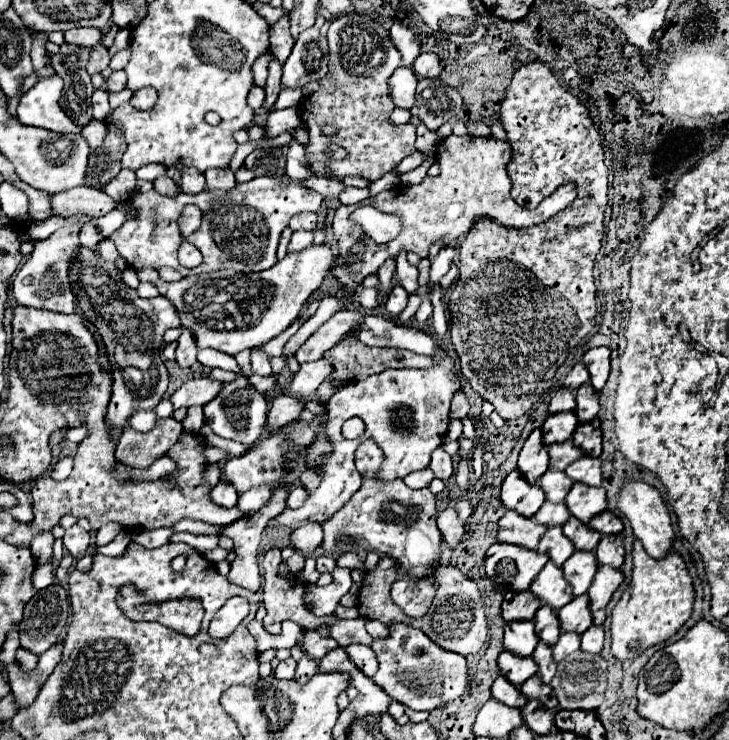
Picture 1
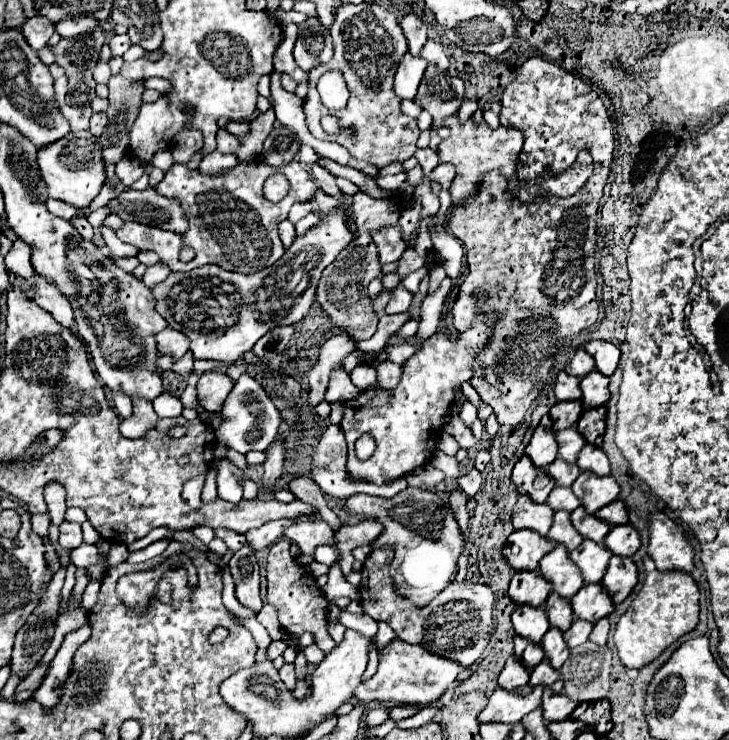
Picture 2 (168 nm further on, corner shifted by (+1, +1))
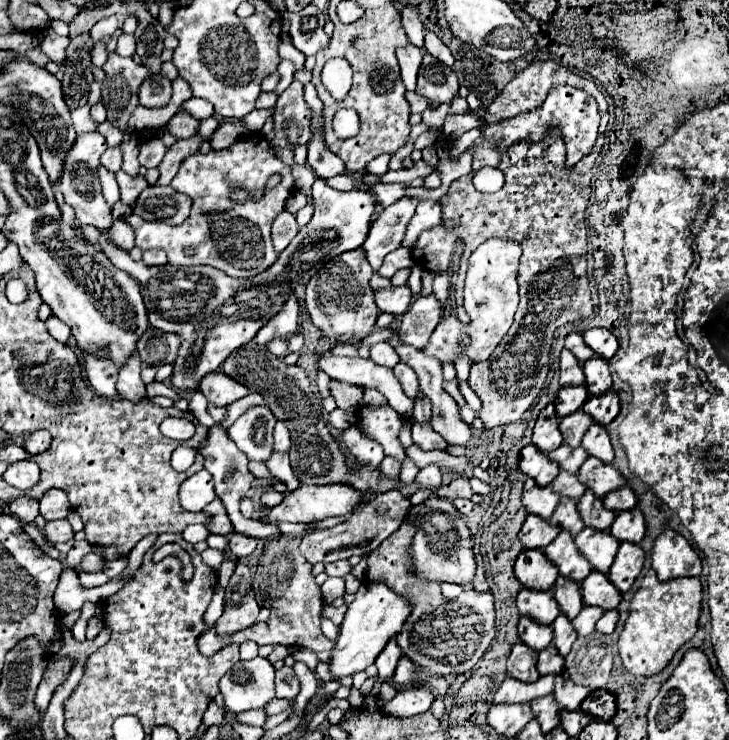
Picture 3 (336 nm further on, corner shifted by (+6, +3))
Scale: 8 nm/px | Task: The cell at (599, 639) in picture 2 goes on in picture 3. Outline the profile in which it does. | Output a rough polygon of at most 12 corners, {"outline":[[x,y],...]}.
{"outline":[[609,610],[597,620],[599,634],[611,634],[615,630],[617,610]]}

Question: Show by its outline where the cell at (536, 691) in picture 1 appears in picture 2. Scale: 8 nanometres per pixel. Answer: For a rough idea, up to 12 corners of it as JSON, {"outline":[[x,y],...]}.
{"outline":[[542,660],[530,676],[530,686],[552,686],[560,678],[550,662]]}

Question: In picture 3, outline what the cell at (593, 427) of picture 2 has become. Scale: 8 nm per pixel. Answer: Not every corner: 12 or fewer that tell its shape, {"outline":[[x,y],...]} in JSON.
{"outline":[[609,390],[591,396],[583,410],[607,426],[619,414],[619,398]]}

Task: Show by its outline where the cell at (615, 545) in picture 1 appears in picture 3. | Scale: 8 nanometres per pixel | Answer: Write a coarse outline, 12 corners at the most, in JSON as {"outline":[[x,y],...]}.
{"outline":[[639,508],[619,512],[609,532],[619,542],[639,544],[645,520]]}

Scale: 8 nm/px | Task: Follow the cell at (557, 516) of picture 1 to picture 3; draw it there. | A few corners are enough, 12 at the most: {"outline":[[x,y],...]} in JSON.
{"outline":[[559,472],[549,484],[559,496],[579,500],[587,490],[577,476]]}

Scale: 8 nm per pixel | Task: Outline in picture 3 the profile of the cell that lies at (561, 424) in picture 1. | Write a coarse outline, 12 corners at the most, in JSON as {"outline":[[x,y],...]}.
{"outline":[[585,386],[561,388],[555,400],[559,418],[577,412],[587,400]]}

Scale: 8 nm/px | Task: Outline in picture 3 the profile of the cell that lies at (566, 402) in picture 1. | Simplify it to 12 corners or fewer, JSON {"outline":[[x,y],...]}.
{"outline":[[569,350],[561,352],[559,384],[581,386],[581,364]]}

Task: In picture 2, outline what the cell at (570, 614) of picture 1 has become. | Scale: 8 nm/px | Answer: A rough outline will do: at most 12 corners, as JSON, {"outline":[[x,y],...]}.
{"outline":[[600,582],[584,584],[572,598],[578,618],[596,624],[614,612]]}

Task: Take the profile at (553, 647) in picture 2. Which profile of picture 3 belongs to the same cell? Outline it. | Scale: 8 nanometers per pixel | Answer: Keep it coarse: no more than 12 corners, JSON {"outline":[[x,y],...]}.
{"outline":[[565,616],[551,624],[553,646],[561,656],[571,650],[577,632]]}

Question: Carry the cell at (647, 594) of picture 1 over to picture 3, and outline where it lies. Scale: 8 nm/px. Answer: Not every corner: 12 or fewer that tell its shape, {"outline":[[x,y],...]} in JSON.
{"outline":[[649,570],[617,642],[635,676],[697,632],[699,578]]}

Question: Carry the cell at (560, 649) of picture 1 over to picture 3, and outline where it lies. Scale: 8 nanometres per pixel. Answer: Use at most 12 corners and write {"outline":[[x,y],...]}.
{"outline":[[583,606],[573,618],[577,636],[589,636],[603,616],[601,608]]}

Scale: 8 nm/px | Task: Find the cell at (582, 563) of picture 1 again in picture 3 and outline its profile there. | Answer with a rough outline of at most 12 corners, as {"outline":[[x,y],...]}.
{"outline":[[583,528],[575,536],[579,552],[603,574],[611,568],[619,540],[609,530]]}

